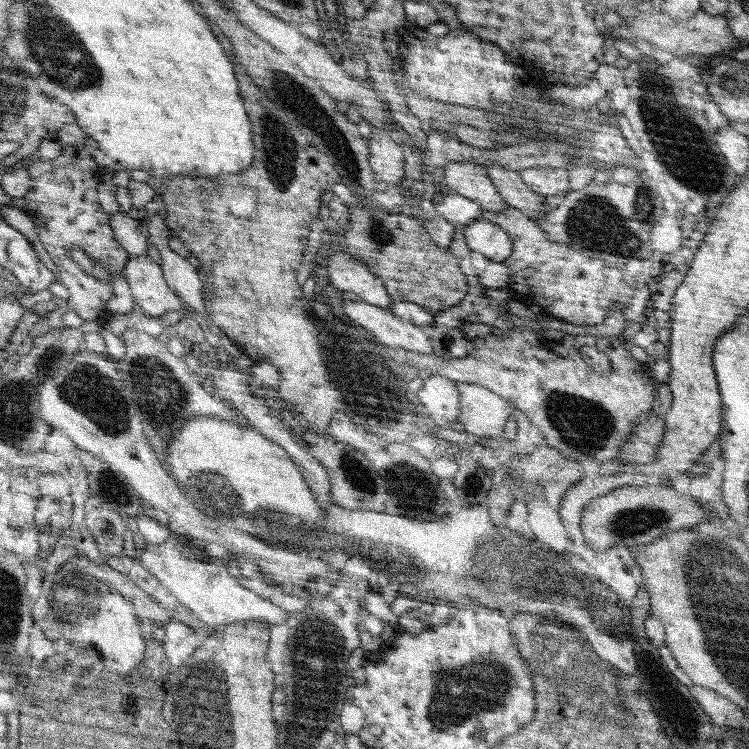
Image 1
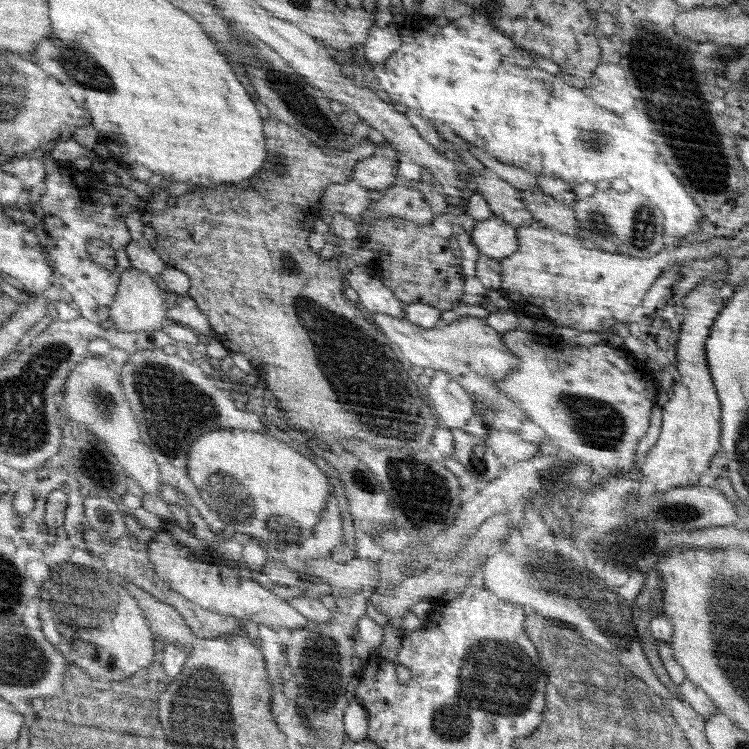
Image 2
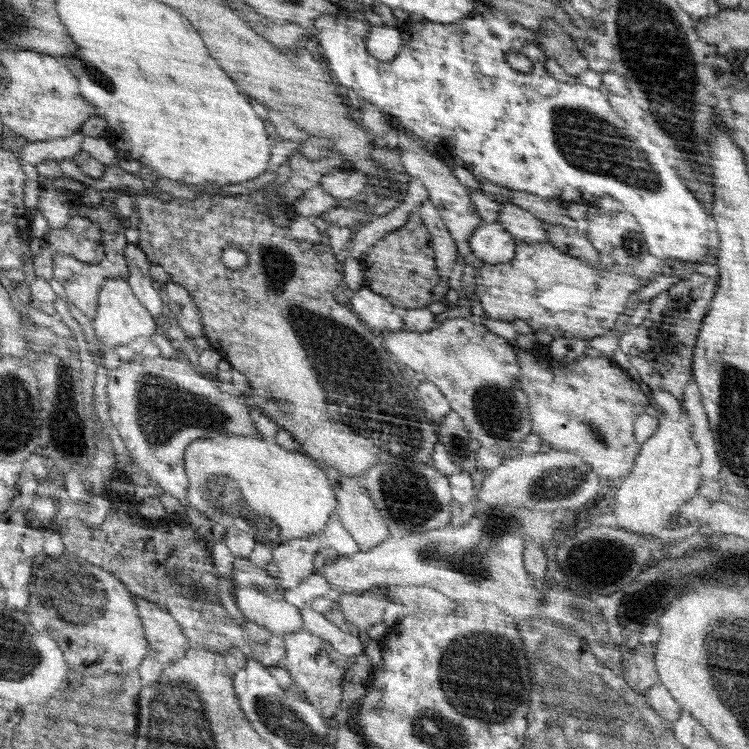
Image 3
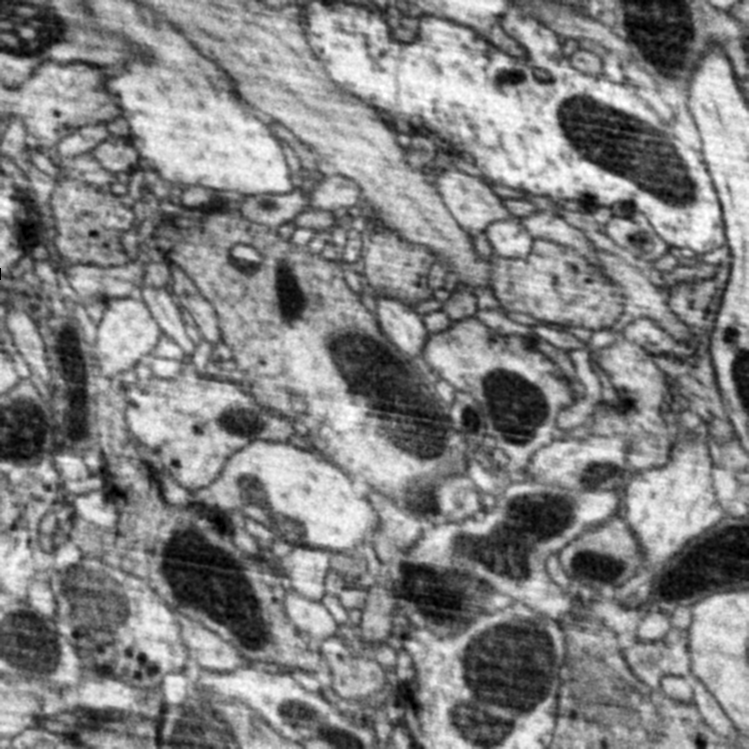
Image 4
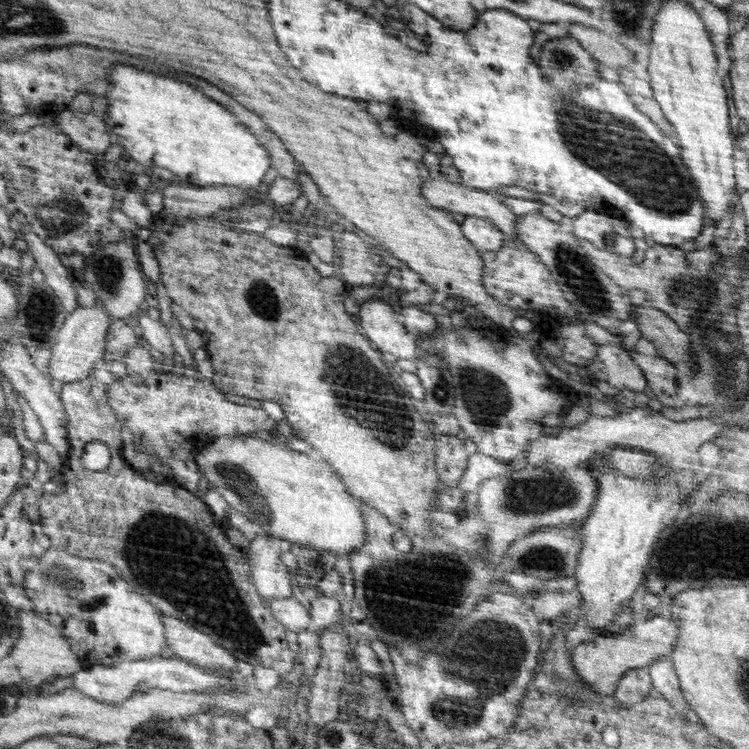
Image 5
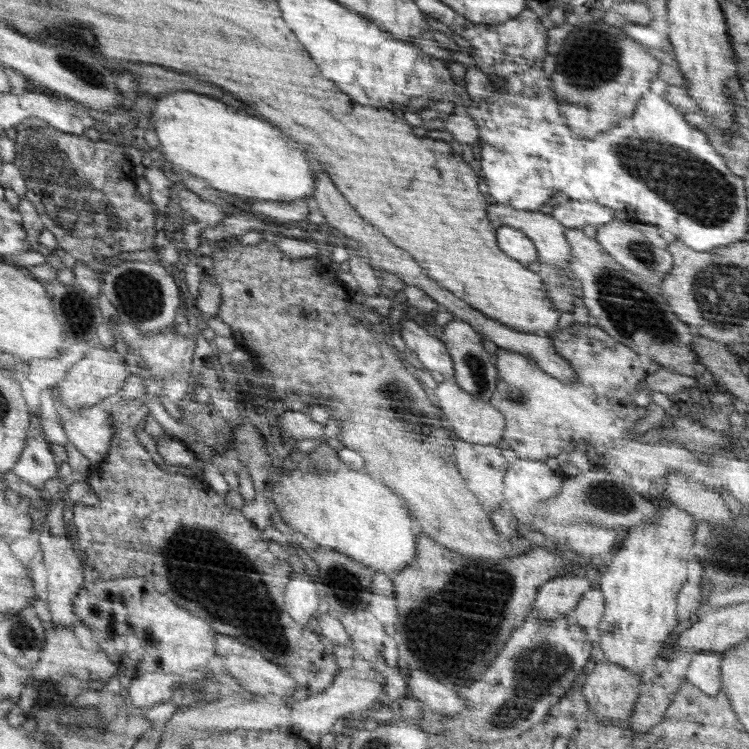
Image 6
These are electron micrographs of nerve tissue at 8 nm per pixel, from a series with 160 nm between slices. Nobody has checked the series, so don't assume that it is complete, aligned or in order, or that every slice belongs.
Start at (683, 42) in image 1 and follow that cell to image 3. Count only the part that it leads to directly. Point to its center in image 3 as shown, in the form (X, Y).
(741, 29)

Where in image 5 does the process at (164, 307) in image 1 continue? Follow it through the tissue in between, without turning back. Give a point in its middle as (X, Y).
(82, 340)

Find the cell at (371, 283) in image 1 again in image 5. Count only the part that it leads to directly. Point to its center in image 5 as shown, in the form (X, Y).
(379, 321)

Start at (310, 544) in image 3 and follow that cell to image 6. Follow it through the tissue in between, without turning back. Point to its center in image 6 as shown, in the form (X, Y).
(302, 597)

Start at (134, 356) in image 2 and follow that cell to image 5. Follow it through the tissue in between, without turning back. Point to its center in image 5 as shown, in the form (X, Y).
(176, 417)

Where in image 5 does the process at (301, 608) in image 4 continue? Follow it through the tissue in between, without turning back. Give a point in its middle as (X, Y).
(288, 611)

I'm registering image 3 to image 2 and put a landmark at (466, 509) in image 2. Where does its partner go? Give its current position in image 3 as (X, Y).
(449, 513)

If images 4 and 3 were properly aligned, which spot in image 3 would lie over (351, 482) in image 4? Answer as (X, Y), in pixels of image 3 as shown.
(334, 483)

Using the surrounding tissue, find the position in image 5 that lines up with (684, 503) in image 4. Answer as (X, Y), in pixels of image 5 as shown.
(650, 497)

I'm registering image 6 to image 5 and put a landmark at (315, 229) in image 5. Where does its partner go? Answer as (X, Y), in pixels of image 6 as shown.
(345, 240)

